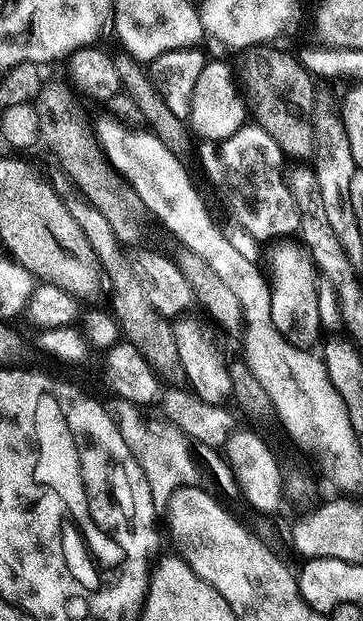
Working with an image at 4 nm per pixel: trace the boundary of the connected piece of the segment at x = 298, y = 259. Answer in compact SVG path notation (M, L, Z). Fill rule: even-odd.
M279 239L273 242L272 249L276 252L270 257L270 269L268 268L268 280L270 283L270 301L274 305L272 307L272 323L276 327L276 331L280 331L280 335L288 343L292 343L298 349L310 349L313 341L320 334L320 315L318 314L318 287L319 278L316 276L314 263L310 259L309 253L299 251L299 253L290 253L294 249L293 240Z

